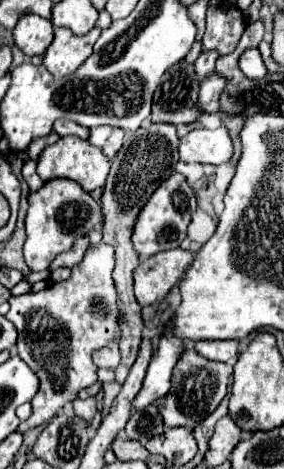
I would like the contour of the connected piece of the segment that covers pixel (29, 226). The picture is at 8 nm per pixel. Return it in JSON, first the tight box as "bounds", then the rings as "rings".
{"bounds":[24,179,102,271],"rings":[[[50,179],[38,191],[28,195],[28,213],[26,213],[26,243],[24,257],[30,271],[42,271],[50,267],[56,255],[68,251],[74,245],[74,239],[94,231],[96,225],[102,225],[100,205],[72,179]]]}

